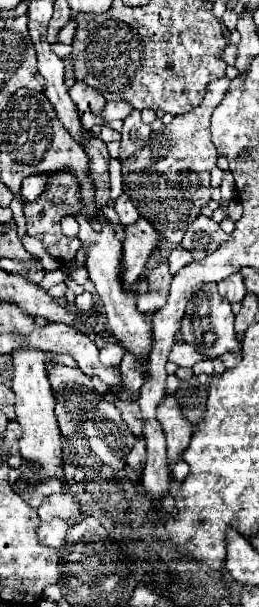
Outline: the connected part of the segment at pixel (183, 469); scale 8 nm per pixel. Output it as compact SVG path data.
M164 395L158 409L158 421L162 423L166 441L168 441L168 465L178 481L188 475L188 465L182 461L182 451L188 447L192 437L192 423L182 415L182 409L176 401L176 395Z

